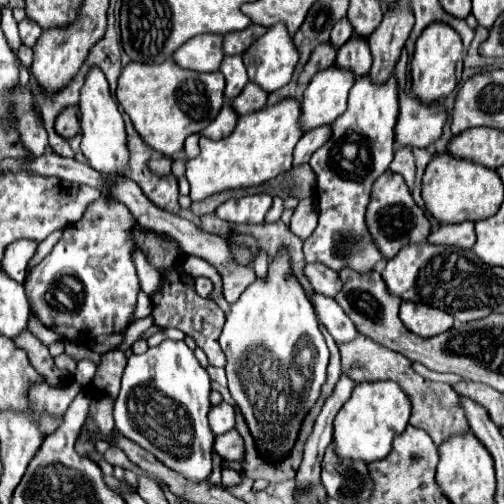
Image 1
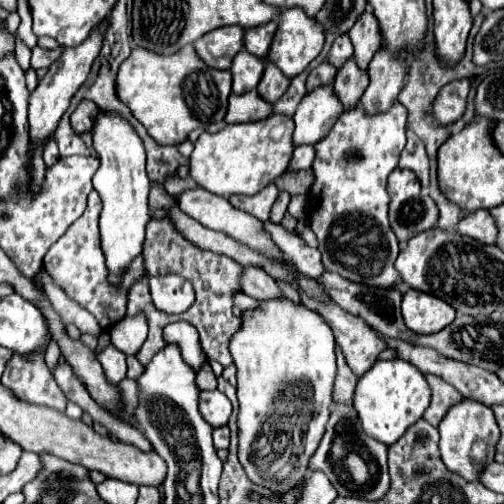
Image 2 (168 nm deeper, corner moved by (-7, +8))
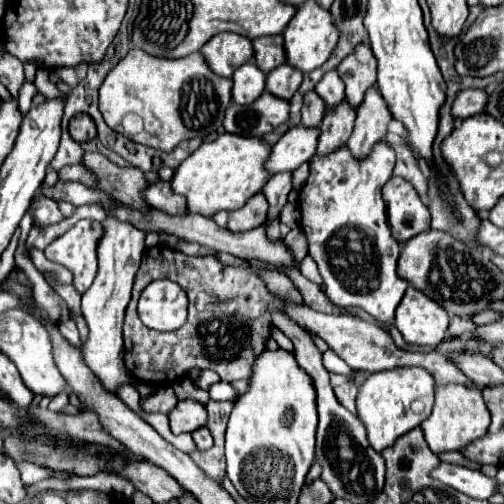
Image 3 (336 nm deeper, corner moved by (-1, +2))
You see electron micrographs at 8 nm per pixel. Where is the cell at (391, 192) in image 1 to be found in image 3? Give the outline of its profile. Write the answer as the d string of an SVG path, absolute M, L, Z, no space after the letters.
M389 178L383 188L383 198L387 204L387 218L393 238L397 242L407 242L409 238L429 230L429 210L423 206L421 198L413 186L403 178Z

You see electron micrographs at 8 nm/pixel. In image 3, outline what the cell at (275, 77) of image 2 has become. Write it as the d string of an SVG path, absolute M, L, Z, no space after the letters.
M283 64L267 74L265 90L275 94L277 98L291 100L293 94L297 92L297 88L301 86L301 82L303 82L303 72L289 66L289 64Z

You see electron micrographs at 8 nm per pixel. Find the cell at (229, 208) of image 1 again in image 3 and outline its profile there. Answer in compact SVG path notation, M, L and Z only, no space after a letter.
M259 192L253 198L249 198L249 202L241 210L219 212L213 216L213 220L221 228L227 228L231 232L247 232L247 230L253 230L257 226L263 226L263 222L267 220L265 196Z

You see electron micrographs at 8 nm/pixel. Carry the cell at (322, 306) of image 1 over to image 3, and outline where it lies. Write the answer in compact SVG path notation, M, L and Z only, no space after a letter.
M155 182L155 184L149 184L149 190L145 190L145 202L149 202L149 206L157 208L157 210L163 210L167 214L181 214L185 216L185 198L175 194L171 190L171 184L169 182Z

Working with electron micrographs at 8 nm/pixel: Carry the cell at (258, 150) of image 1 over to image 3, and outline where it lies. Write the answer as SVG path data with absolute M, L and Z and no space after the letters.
M225 132L215 142L203 142L181 162L181 166L175 168L171 188L187 198L189 214L213 218L219 210L237 210L269 180L271 174L265 170L265 160L269 154L271 148L259 138L245 138Z

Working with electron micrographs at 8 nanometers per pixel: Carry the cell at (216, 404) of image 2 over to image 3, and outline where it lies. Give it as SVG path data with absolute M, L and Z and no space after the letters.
M179 400L177 406L169 412L169 428L175 436L183 432L193 432L201 428L205 422L207 422L207 410L203 404L195 400Z

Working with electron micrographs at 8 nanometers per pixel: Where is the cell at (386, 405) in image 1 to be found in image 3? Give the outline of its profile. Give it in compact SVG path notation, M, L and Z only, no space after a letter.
M393 368L371 374L357 394L359 420L367 430L367 440L373 450L383 452L393 446L399 436L419 426L433 410L435 380L425 368Z

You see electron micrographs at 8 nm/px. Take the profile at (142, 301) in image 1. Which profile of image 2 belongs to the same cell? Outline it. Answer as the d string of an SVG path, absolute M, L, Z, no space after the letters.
M139 312L137 316L125 316L111 328L111 344L125 354L137 354L147 338L147 316Z

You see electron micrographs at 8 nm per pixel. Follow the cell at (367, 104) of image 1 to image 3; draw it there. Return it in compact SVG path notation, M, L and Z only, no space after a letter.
M385 142L375 144L373 152L365 160L355 160L347 148L341 148L325 158L309 160L309 178L299 192L301 208L301 228L309 242L309 256L317 262L319 274L327 286L327 296L337 306L359 306L375 320L391 324L395 318L395 308L401 302L409 282L397 276L399 242L391 236L387 226L387 210L381 196L385 182L391 178L395 166L395 152Z

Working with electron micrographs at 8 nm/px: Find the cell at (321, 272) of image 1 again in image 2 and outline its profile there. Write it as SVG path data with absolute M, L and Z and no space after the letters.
M265 222L265 230L271 234L273 242L283 250L283 256L287 262L295 264L295 268L311 278L323 276L325 268L323 268L323 260L319 256L317 248L307 246L297 234L287 232L281 224L273 224L273 222Z

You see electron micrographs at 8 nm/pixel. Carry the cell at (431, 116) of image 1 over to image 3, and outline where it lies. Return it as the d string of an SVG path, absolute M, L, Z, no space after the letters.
M463 90L463 92L459 92L457 100L453 102L451 112L455 118L469 118L469 116L485 110L487 98L489 98L489 94L485 90Z

